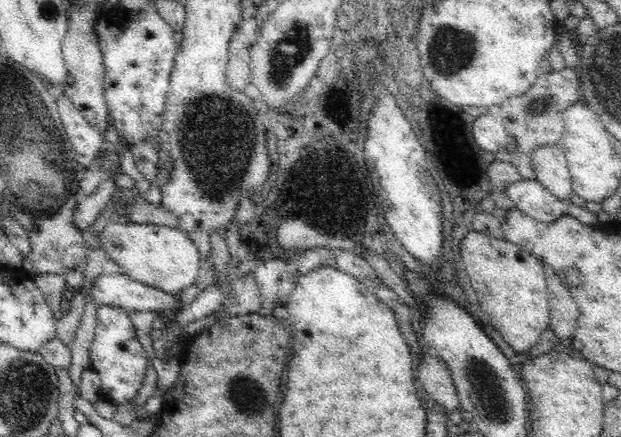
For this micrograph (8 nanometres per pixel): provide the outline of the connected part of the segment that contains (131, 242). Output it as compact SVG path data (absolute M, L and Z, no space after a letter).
M115 219L104 228L100 238L106 256L120 266L119 274L135 282L178 296L197 279L200 264L198 249L188 234L177 228L132 222L120 224Z

